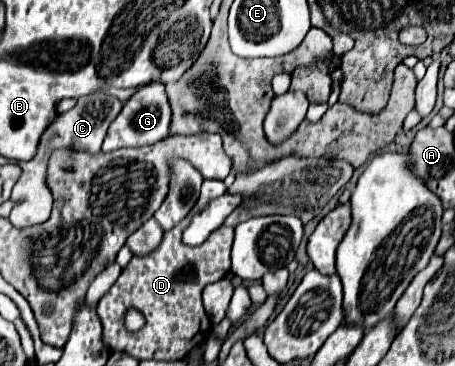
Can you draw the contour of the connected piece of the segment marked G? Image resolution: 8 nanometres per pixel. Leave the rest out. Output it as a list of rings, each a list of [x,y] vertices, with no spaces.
[[[151,82],[143,88],[139,88],[123,106],[119,116],[111,122],[107,136],[103,140],[103,152],[127,148],[127,146],[147,146],[163,140],[169,136],[169,122],[171,122],[171,108],[167,102],[165,86],[159,82]]]

